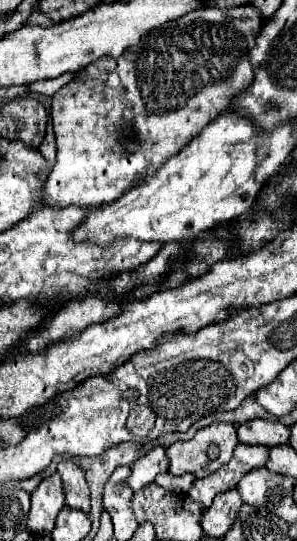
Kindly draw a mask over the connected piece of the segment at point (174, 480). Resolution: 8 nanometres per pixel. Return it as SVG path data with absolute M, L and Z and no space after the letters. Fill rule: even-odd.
M159 474L159 476L155 478L155 484L157 484L157 486L161 486L161 488L165 488L165 490L171 490L171 492L175 492L175 494L187 494L193 482L195 482L195 478L193 478L193 476L187 476L187 474L185 474L185 476Z

